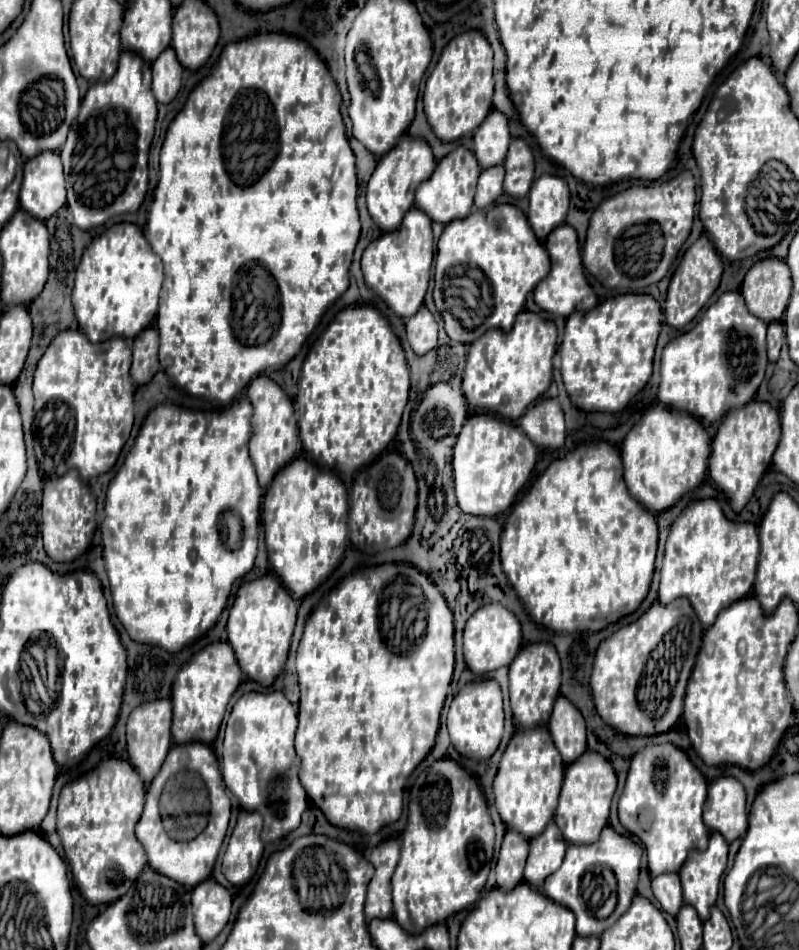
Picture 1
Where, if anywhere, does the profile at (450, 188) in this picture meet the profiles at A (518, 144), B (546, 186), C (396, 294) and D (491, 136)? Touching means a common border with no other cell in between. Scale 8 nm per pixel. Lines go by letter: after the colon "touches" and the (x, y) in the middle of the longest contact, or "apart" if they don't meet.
A: apart
B: apart
C: touches (424, 212)
D: touches (476, 160)

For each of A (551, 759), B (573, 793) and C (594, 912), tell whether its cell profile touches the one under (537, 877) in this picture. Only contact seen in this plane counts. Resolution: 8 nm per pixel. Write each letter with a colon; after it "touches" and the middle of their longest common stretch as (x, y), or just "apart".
A: touches (542, 831)
B: touches (560, 831)
C: touches (556, 869)

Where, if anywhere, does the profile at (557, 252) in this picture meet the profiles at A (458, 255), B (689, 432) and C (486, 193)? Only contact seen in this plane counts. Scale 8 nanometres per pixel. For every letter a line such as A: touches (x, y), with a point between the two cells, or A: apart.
A: touches (549, 268)
B: apart
C: apart

